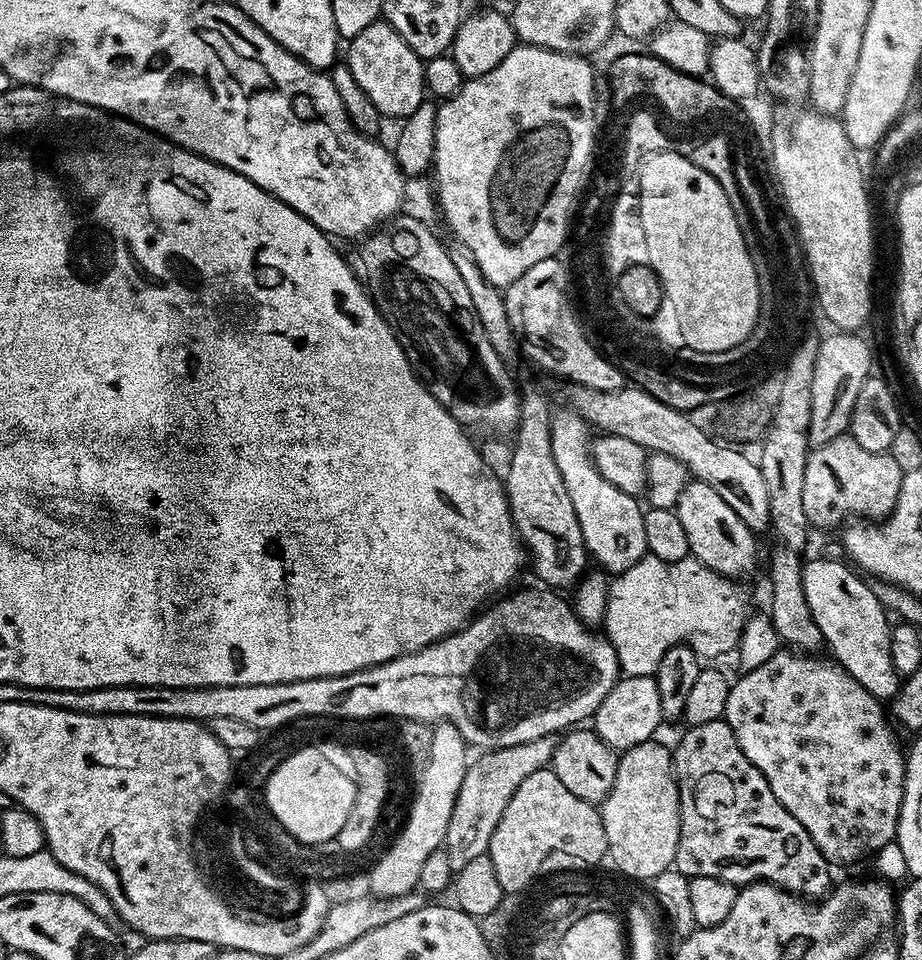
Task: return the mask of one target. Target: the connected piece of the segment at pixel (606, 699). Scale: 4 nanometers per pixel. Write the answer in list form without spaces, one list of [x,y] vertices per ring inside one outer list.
[[[624,676],[617,679],[611,688],[601,695],[594,709],[596,725],[594,731],[602,742],[606,742],[617,753],[653,739],[664,720],[662,698],[658,694],[655,676]]]

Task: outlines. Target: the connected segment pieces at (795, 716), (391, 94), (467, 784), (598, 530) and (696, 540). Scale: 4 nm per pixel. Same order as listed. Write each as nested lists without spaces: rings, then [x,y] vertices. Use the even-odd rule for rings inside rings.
[[[779,650],[768,662],[762,663],[756,670],[743,673],[739,677],[741,680],[737,684],[735,681],[729,687],[726,710],[722,719],[728,723],[730,730],[734,730],[734,738],[738,738],[742,754],[746,754],[746,758],[750,758],[754,766],[758,766],[770,790],[774,790],[774,798],[778,798],[778,802],[782,802],[782,806],[786,806],[786,810],[790,810],[790,814],[794,814],[794,818],[802,822],[802,826],[808,831],[820,853],[828,859],[829,865],[837,866],[836,864],[852,864],[863,856],[871,857],[882,850],[887,843],[895,841],[898,818],[902,810],[906,752],[903,747],[900,749],[900,740],[896,737],[897,729],[890,723],[889,713],[879,698],[864,689],[836,660],[832,658],[819,660],[820,658],[816,654]]]
[[[381,18],[366,26],[362,34],[347,41],[346,48],[348,48],[346,63],[350,74],[354,74],[358,86],[366,90],[370,102],[378,106],[381,117],[408,117],[426,100],[425,61],[421,60],[418,54],[414,54],[410,46],[406,46],[402,34],[398,34],[398,30],[394,30],[394,26],[390,26],[387,20]]]
[[[555,735],[534,738],[534,742],[485,751],[477,755],[480,756],[477,760],[475,757],[469,763],[462,778],[462,786],[458,790],[458,798],[454,802],[454,812],[450,814],[450,824],[442,845],[443,851],[448,853],[452,869],[466,866],[466,862],[487,853],[494,826],[498,826],[502,810],[506,810],[510,798],[514,798],[514,790],[518,790],[518,786],[522,786],[522,782],[526,782],[530,774],[551,765],[556,742]]]
[[[557,411],[552,417],[552,453],[558,474],[562,474],[562,482],[566,482],[566,494],[570,494],[574,514],[578,514],[578,526],[589,557],[596,559],[605,573],[619,574],[630,570],[630,566],[647,553],[645,509],[640,508],[637,497],[618,490],[618,486],[610,486],[610,482],[598,474],[592,461],[588,432],[589,425],[577,412]]]
[[[695,478],[689,479],[674,510],[682,522],[682,527],[686,529],[690,553],[695,559],[703,562],[710,570],[729,578],[748,576],[755,570],[757,537],[713,486]]]

